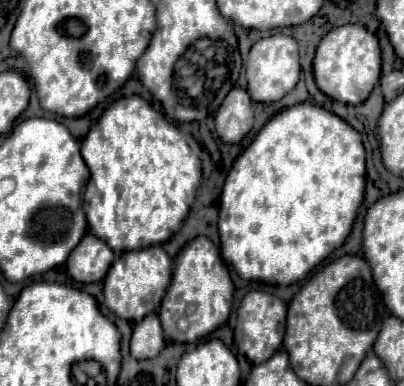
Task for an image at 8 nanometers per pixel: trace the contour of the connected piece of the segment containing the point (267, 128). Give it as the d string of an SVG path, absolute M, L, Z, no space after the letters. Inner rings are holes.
M302 102L282 110L264 124L254 142L236 158L226 176L218 220L222 258L234 266L238 276L244 280L290 286L308 278L332 250L344 244L362 204L364 186L366 152L358 130L312 102Z

